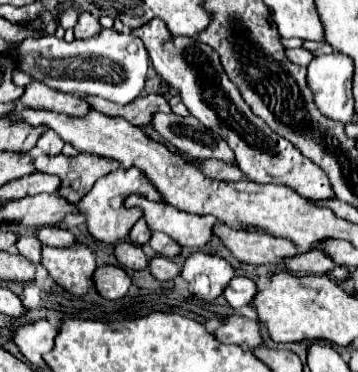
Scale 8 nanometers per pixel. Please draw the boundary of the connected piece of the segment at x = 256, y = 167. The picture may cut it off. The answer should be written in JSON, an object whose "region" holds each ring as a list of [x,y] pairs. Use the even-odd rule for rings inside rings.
{"region":[[[158,18],[146,22],[146,26],[140,26],[138,30],[132,30],[132,34],[144,40],[156,72],[180,92],[190,114],[228,142],[236,156],[236,164],[250,180],[258,184],[284,184],[310,200],[336,198],[326,172],[314,166],[312,160],[302,156],[286,138],[272,132],[262,118],[250,112],[250,106],[242,100],[238,88],[234,88],[234,82],[230,82],[226,76],[214,48],[208,44],[198,44],[196,38],[170,36]]]}

